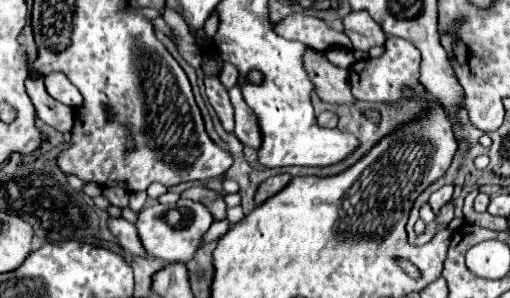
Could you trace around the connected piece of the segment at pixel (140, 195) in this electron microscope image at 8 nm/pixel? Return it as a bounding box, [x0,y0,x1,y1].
[129,191,148,213]

